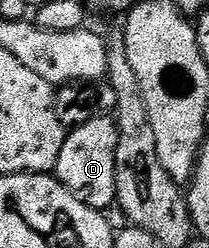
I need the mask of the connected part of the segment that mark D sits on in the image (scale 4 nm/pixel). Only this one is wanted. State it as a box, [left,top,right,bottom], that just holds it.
[53,116,118,213]

